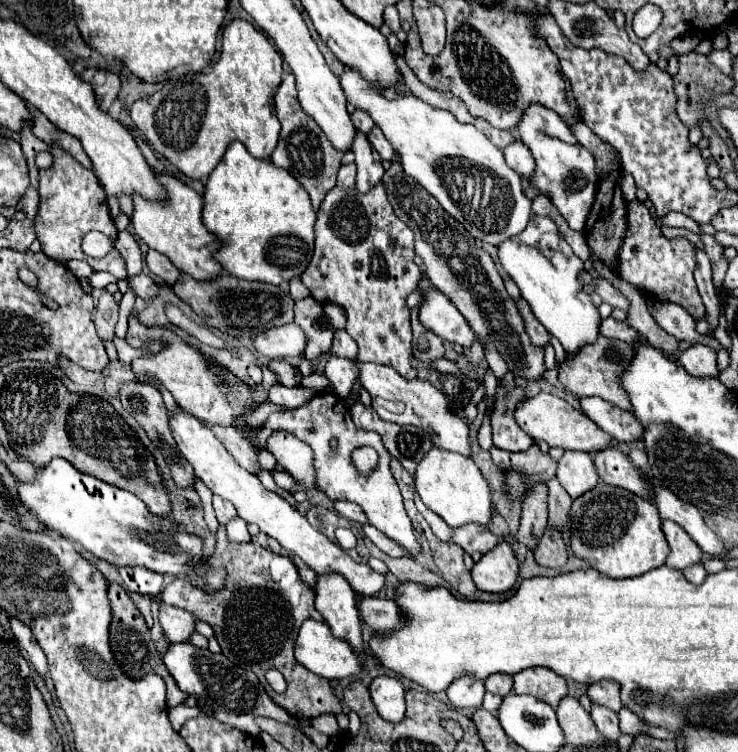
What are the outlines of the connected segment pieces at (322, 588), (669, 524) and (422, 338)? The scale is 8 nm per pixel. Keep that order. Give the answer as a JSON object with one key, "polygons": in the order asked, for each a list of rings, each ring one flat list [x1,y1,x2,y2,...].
{"polygons":[[[316,576,316,610,324,616,334,636,348,640,356,652,362,652,362,628,356,608,356,592,344,576]],[[664,520,662,522,662,530,664,530,666,540,670,544,670,556,666,560,668,568,684,570,690,564,700,564,702,550,694,544,694,540,688,536,686,530,682,530,672,520]],[[412,308,412,332,414,332,414,356,420,362,432,362,436,358,444,358,444,348,442,348,442,338,434,336,428,328,422,326,418,320,418,308]]]}

